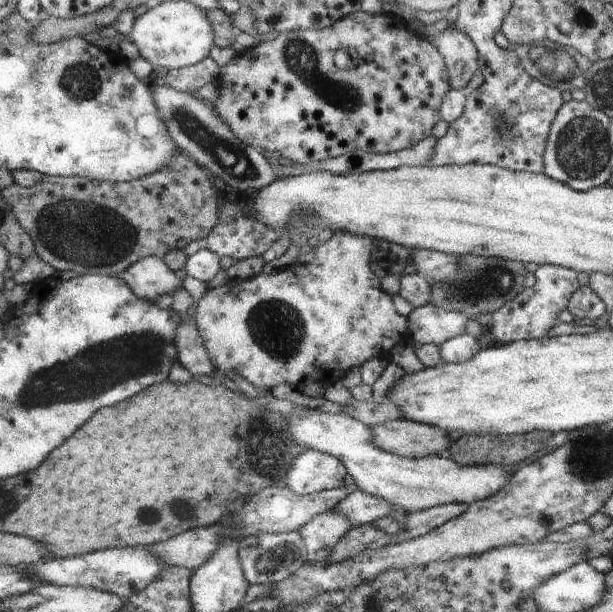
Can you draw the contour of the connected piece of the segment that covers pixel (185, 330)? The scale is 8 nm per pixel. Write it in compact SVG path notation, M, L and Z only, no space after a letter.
M187 315L175 332L175 347L179 351L177 360L182 363L193 376L208 375L215 370L215 365L203 345L202 335L194 320Z

